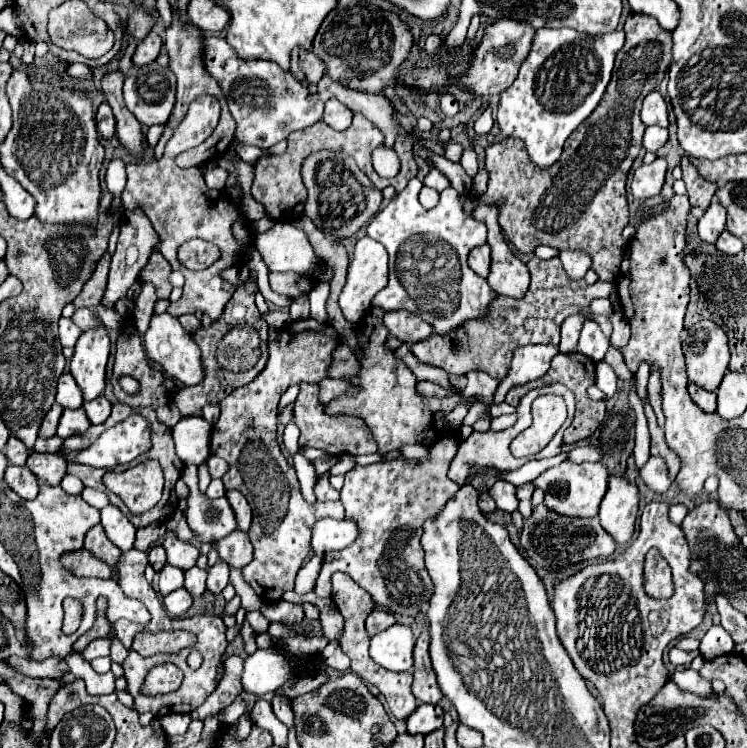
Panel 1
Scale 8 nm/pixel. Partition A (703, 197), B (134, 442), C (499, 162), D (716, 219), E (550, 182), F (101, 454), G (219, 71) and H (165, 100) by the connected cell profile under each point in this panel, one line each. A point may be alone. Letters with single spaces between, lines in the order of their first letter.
A
B F
C E
D
G
H

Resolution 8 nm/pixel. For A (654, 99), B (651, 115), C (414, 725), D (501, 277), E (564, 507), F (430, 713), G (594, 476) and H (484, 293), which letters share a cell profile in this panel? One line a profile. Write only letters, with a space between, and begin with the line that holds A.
A B
C F
D
E G
H

